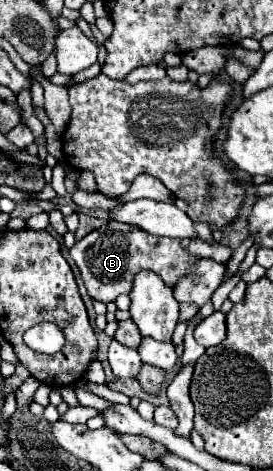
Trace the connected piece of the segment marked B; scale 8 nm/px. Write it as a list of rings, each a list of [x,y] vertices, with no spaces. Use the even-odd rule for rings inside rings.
[[[109,225],[91,231],[81,241],[77,241],[71,247],[71,257],[75,259],[83,283],[93,299],[99,299],[103,303],[109,303],[117,299],[123,293],[131,291],[131,279],[141,269],[155,271],[165,283],[173,285],[181,277],[181,271],[193,263],[193,255],[189,255],[181,245],[179,239],[157,239],[155,235],[149,235],[141,229],[127,225],[117,225],[119,229],[107,229]]]

